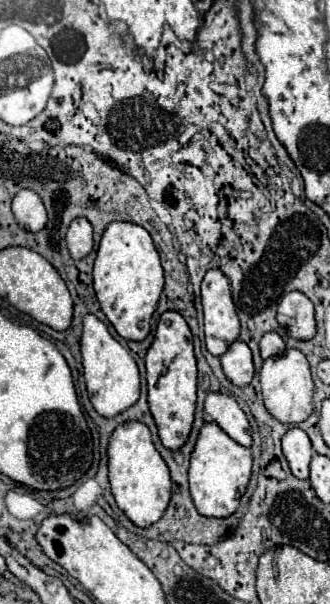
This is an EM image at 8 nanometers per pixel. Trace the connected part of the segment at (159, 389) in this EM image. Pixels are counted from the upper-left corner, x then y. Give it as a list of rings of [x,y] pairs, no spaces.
[[[165,312],[159,320],[155,340],[145,356],[149,408],[159,428],[159,438],[165,448],[179,450],[189,438],[195,402],[197,402],[197,360],[193,354],[193,336],[179,312]]]

